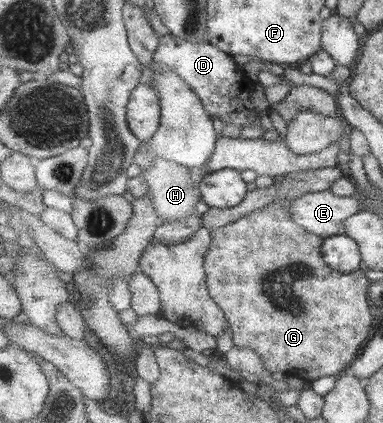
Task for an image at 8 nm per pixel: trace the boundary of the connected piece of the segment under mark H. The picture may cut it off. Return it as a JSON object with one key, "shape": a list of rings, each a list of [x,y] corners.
{"shape":[[[158,154],[152,166],[142,174],[150,187],[147,197],[154,203],[158,215],[168,222],[190,217],[196,203],[203,200],[190,170]]]}

